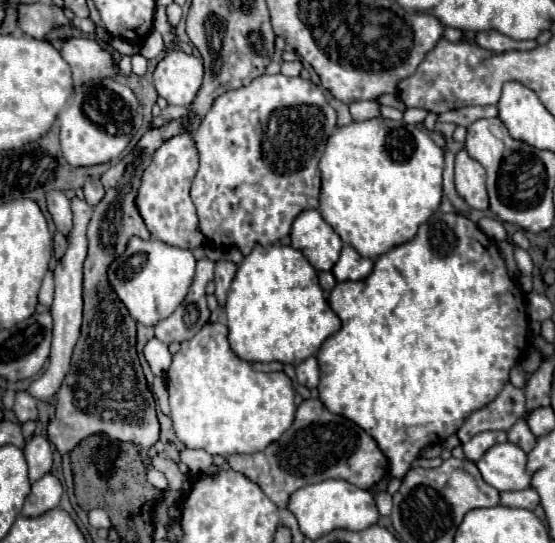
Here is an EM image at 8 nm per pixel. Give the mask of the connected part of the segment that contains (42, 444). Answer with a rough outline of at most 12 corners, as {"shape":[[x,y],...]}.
{"shape":[[32,436],[24,446],[34,484],[52,468],[48,438]]}

